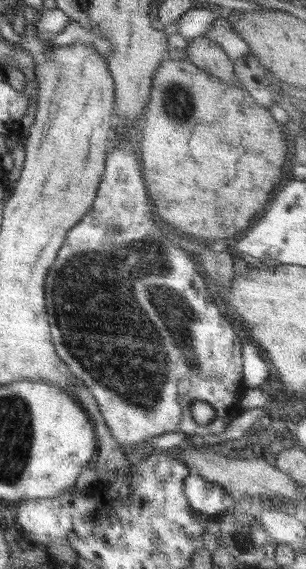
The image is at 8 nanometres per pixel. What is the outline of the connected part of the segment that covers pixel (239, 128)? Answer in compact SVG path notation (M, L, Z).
M168 57L159 63L153 74L144 127L145 123L147 129L142 130L138 154L147 193L157 201L157 213L185 233L205 239L233 237L263 209L271 189L283 175L287 141L271 113L257 105L245 88L227 84L187 60L174 61Z

